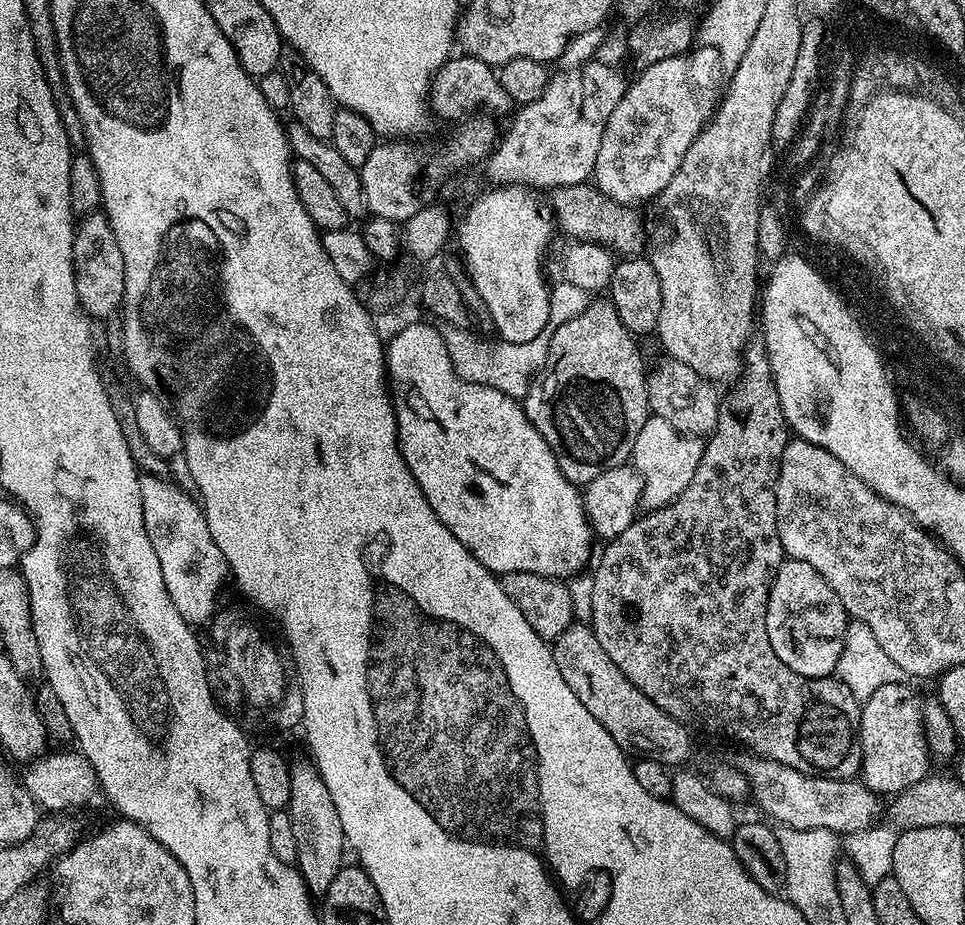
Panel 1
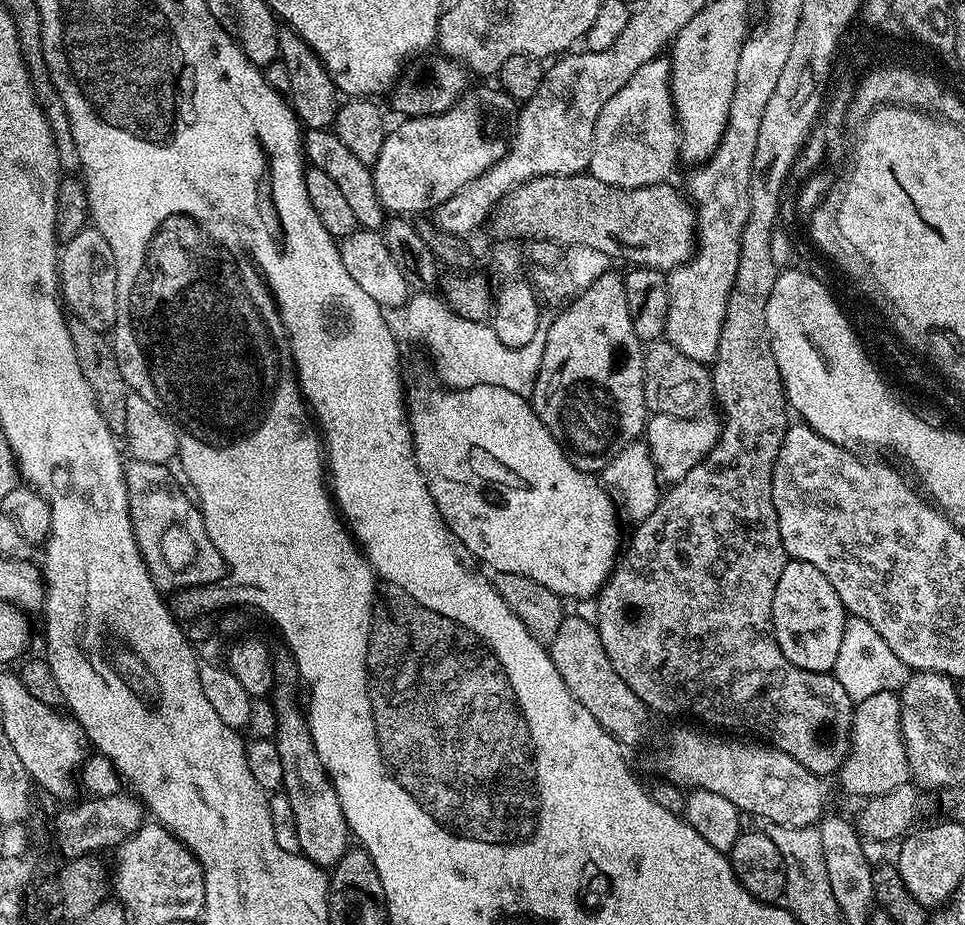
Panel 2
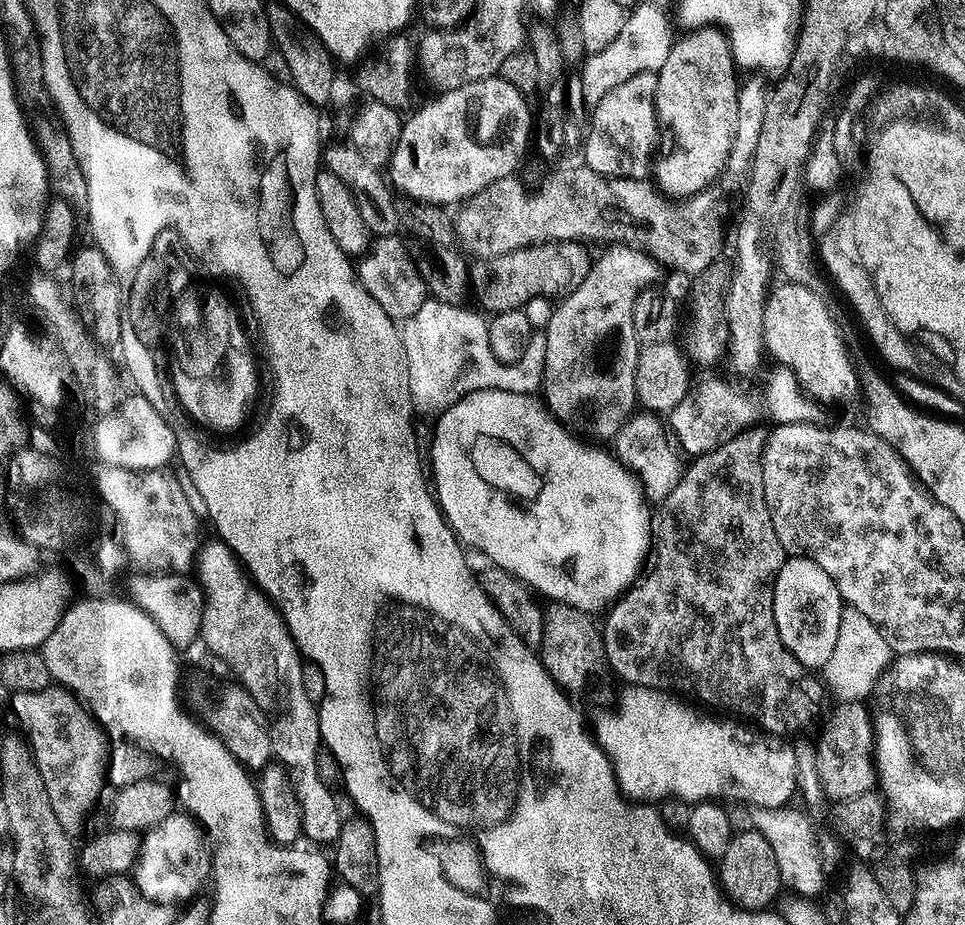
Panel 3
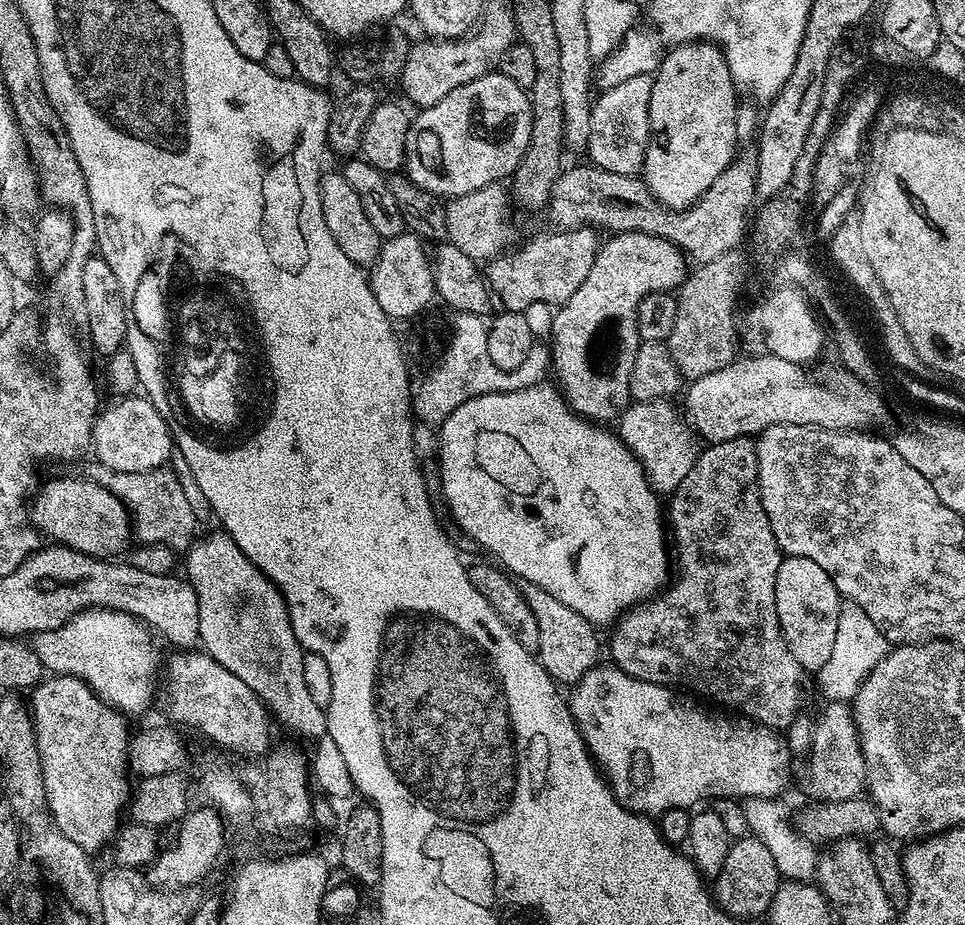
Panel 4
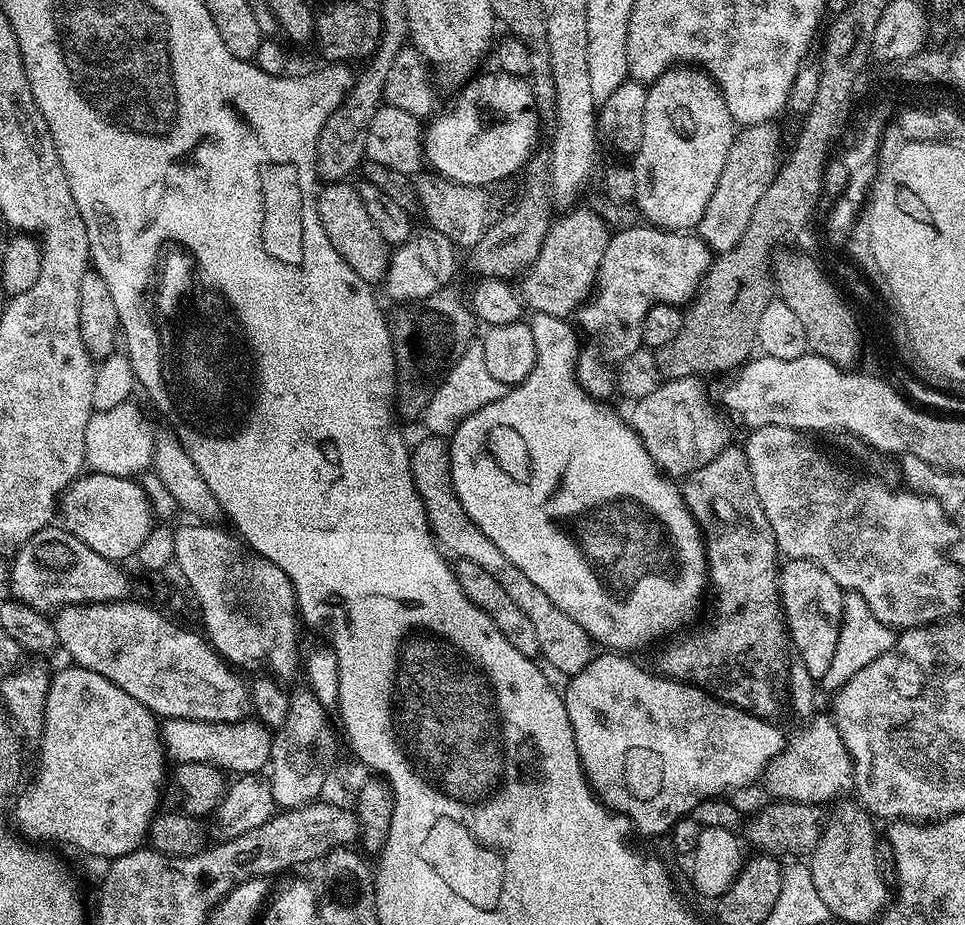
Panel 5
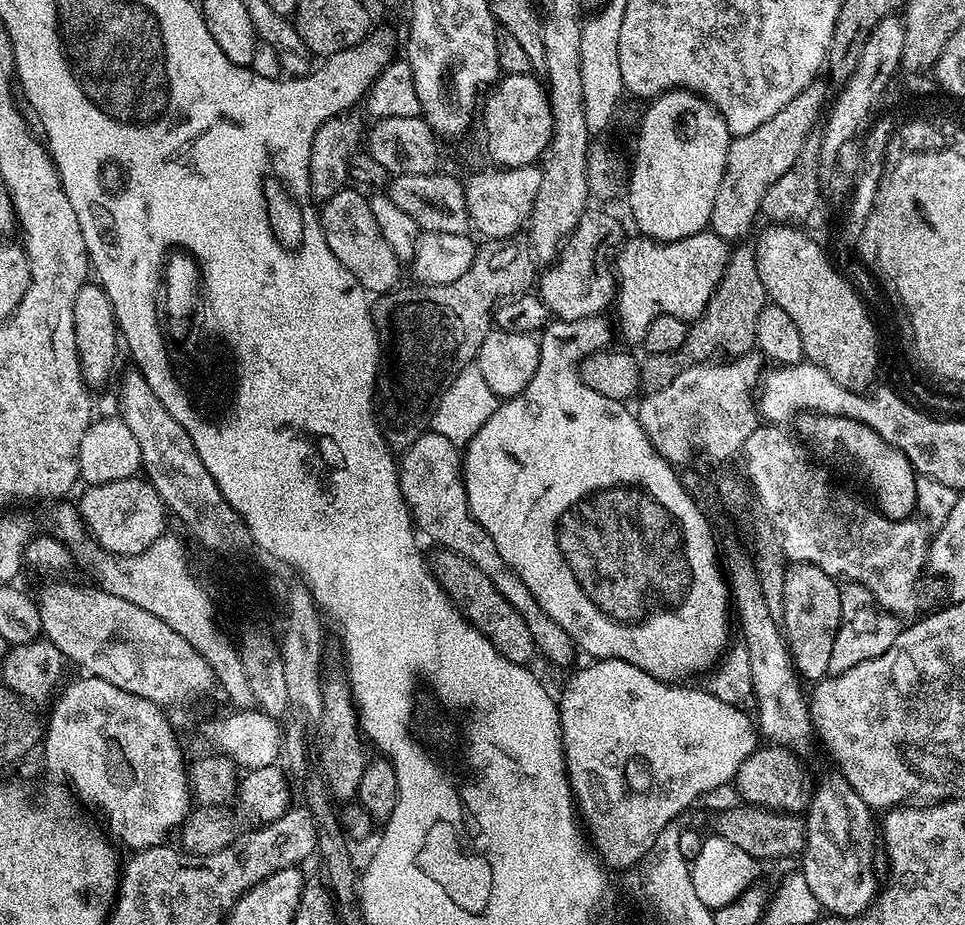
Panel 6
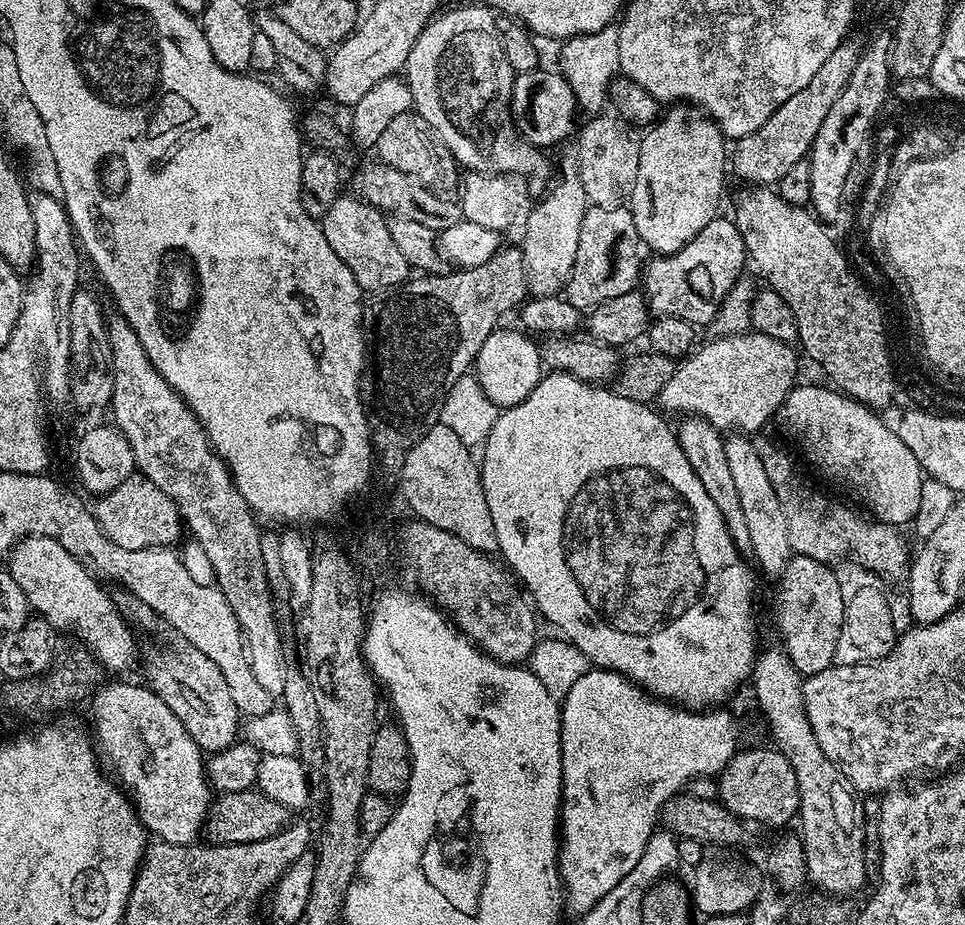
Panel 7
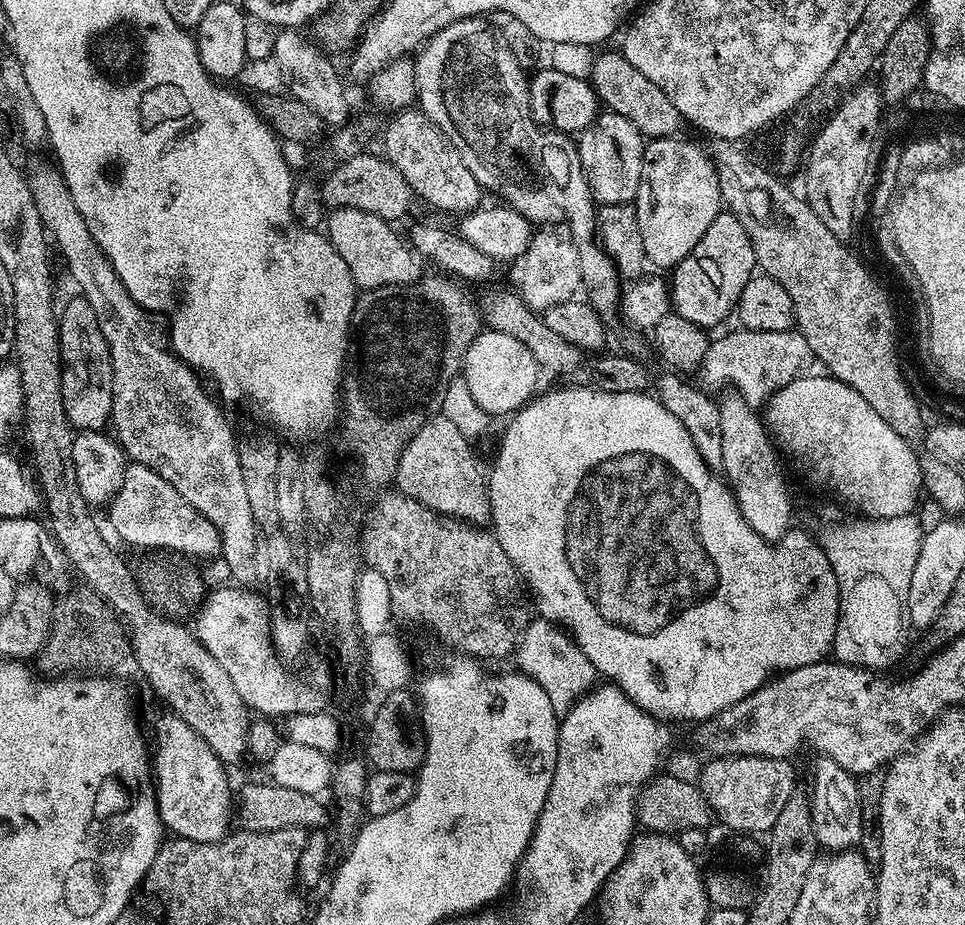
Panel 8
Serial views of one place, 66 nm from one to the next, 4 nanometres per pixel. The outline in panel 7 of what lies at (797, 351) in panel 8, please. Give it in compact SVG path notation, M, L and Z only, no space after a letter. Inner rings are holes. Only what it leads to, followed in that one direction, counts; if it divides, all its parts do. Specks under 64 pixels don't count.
M751 330L741 336L720 336L709 341L709 344L701 343L687 359L675 365L673 377L659 394L659 407L665 413L682 412L700 417L719 430L734 428L730 430L753 434L779 413L781 402L797 383L797 349L792 344L778 342L778 338Z

